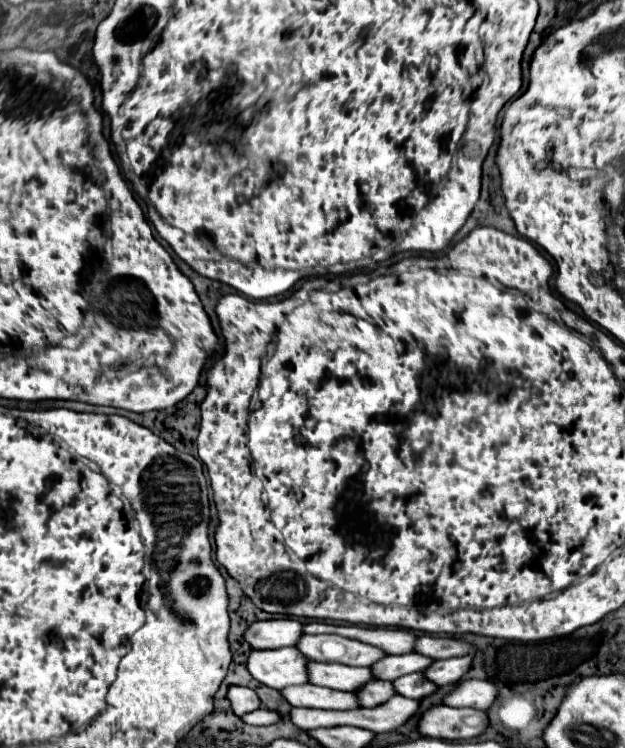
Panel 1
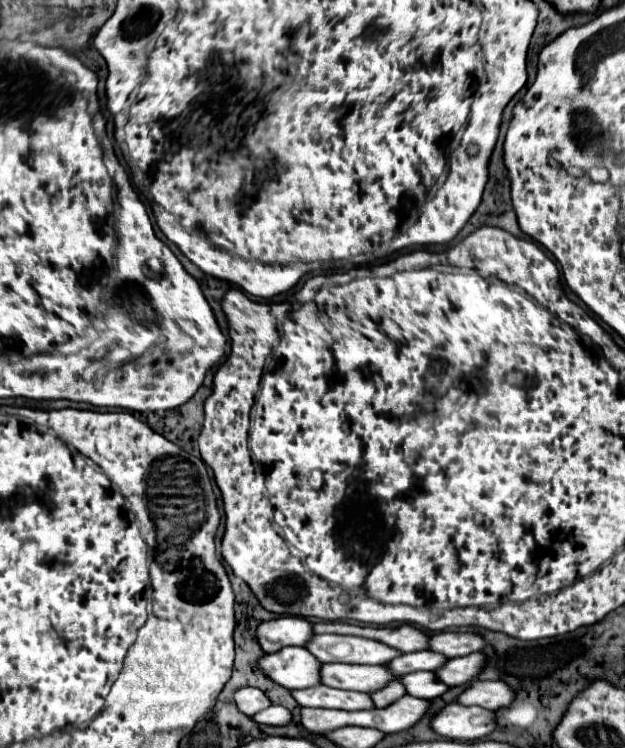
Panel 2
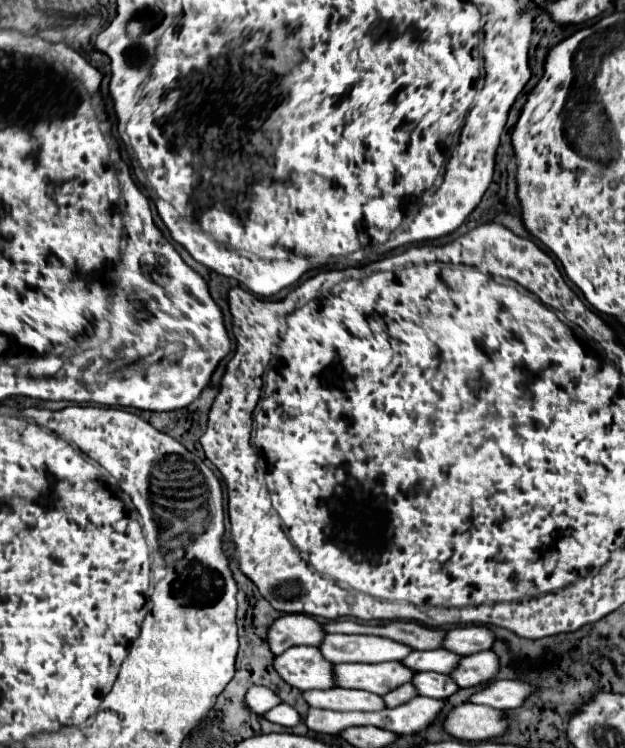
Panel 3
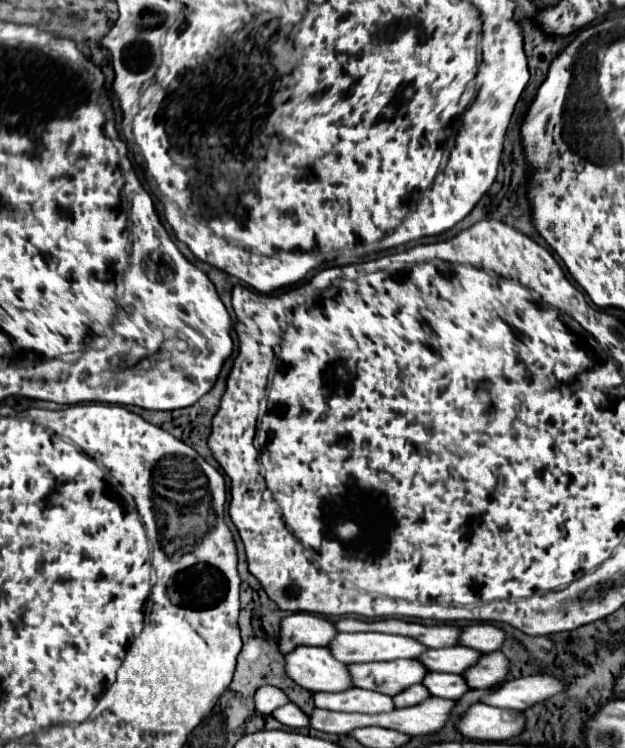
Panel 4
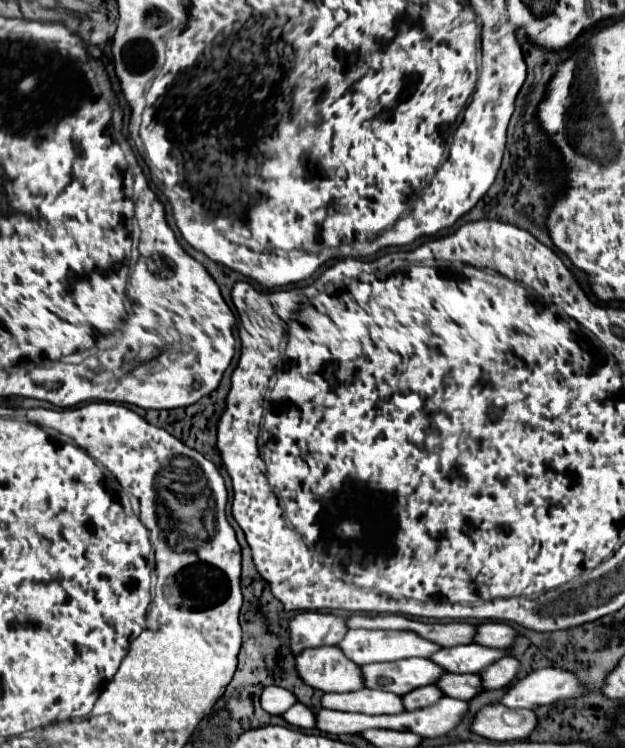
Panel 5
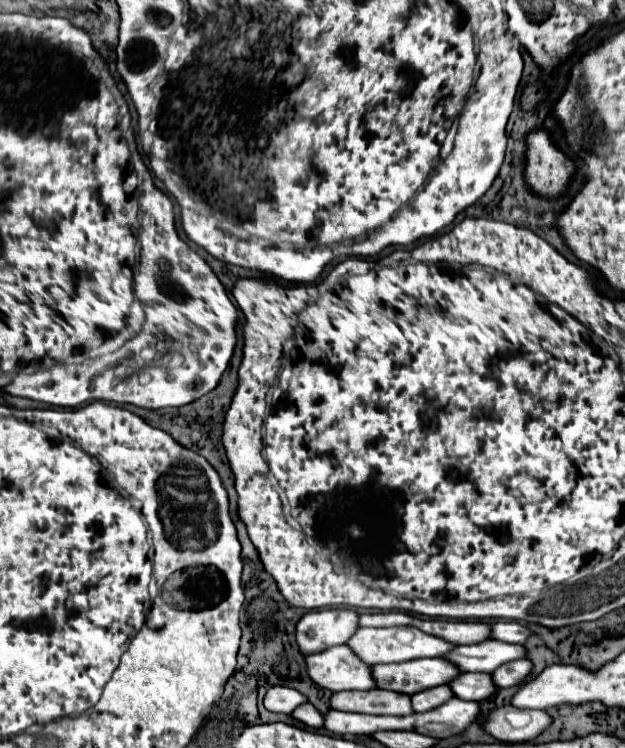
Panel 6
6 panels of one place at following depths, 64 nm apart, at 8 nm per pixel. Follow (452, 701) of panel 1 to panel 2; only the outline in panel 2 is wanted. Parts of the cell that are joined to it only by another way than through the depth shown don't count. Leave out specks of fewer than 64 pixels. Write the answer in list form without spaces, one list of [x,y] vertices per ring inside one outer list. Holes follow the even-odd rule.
[[[474,680],[468,690],[458,698],[460,704],[466,706],[482,706],[488,708],[492,712],[500,710],[500,708],[508,708],[516,698],[516,692],[512,690],[512,686],[508,686],[506,682],[482,682],[482,680]]]

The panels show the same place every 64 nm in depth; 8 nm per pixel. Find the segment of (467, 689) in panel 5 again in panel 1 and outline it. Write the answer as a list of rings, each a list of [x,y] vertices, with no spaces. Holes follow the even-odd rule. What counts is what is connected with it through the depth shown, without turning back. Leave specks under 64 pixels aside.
[[[414,672],[414,674],[408,674],[408,676],[400,676],[394,680],[394,688],[396,692],[400,692],[402,696],[406,698],[414,698],[414,700],[422,700],[430,694],[434,694],[438,688],[436,684],[428,682],[428,678],[424,678],[424,674],[420,672]]]

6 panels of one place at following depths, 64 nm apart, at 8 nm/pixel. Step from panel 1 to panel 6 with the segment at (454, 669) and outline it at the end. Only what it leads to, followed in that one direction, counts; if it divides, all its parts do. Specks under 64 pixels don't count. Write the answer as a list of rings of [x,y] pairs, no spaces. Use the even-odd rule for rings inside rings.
[[[528,658],[514,660],[514,662],[508,662],[508,664],[502,664],[498,670],[494,670],[492,678],[494,678],[494,684],[498,688],[520,686],[532,674],[532,668],[534,668],[534,664]]]

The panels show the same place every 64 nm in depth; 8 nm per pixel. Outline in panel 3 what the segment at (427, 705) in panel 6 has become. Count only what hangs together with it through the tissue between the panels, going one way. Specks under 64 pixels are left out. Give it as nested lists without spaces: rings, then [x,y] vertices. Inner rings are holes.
[[[402,684],[400,688],[388,692],[388,694],[384,696],[384,700],[386,700],[386,706],[388,706],[388,708],[396,708],[396,706],[406,704],[408,700],[412,700],[412,696],[416,696],[416,694],[418,694],[418,692],[416,692],[416,688],[414,688],[412,684]]]

